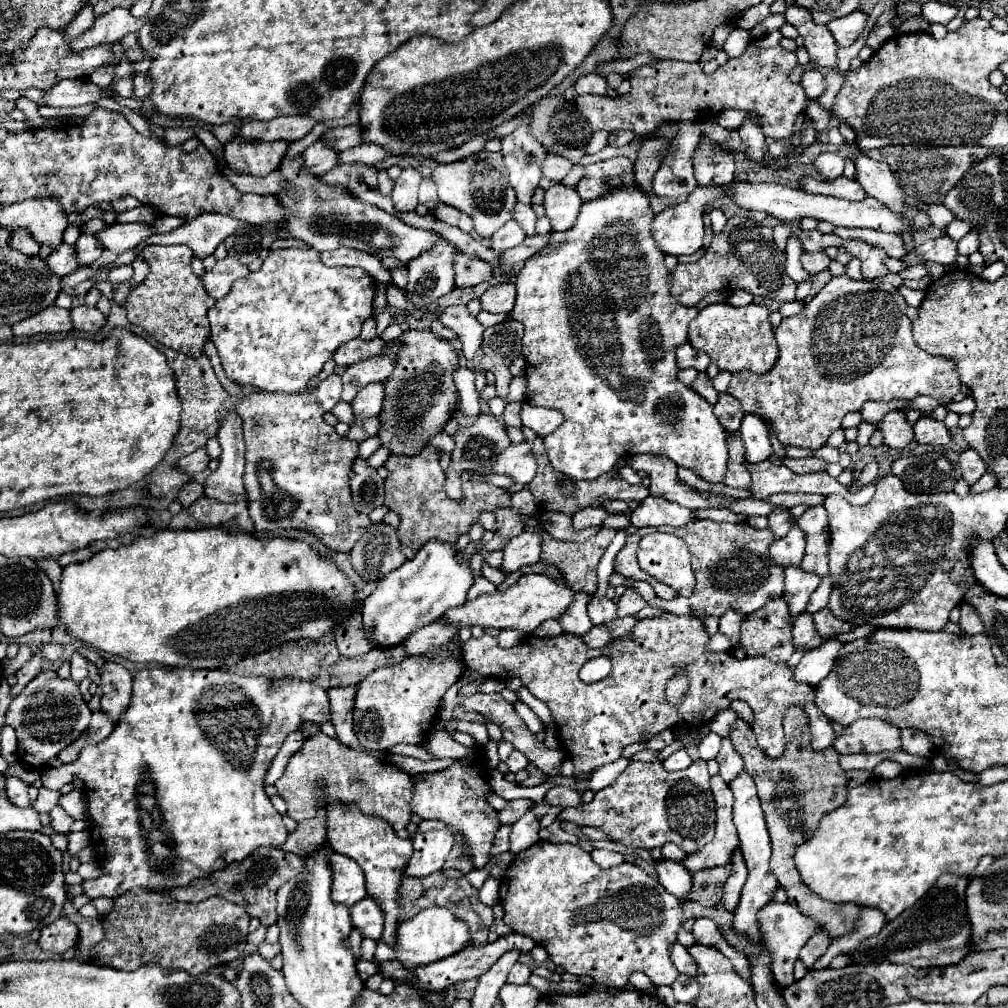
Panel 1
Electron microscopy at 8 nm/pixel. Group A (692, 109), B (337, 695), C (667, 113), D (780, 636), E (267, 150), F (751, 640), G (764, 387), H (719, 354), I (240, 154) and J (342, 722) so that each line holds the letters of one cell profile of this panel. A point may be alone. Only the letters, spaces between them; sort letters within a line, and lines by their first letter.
A C
B J
D F
E I
G
H

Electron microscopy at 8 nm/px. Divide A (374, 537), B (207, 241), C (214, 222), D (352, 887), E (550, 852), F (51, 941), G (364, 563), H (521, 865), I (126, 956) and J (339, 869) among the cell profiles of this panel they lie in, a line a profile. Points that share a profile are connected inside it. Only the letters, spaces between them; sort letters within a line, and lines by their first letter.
A G
B C
D J
E H
F
I

